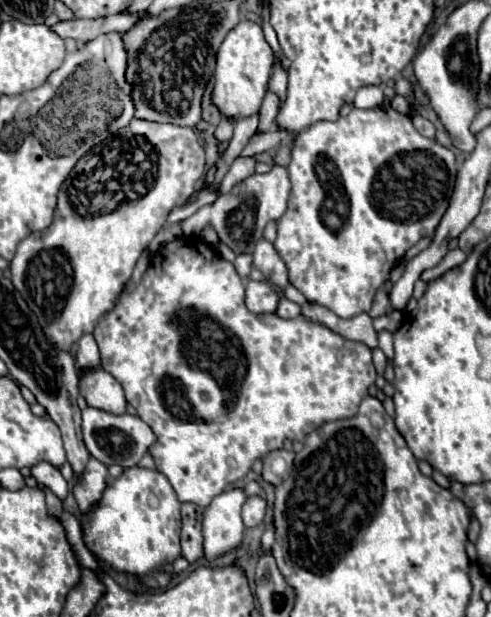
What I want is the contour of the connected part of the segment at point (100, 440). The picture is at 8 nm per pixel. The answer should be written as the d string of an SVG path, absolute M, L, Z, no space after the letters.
M86 407L82 411L82 431L84 431L84 443L86 443L88 453L92 457L96 457L100 463L104 463L106 467L110 467L114 463L122 465L126 469L134 467L142 459L146 449L154 443L154 433L136 415L128 415L128 413L114 415L114 413L102 411L102 409L94 409L94 407Z

